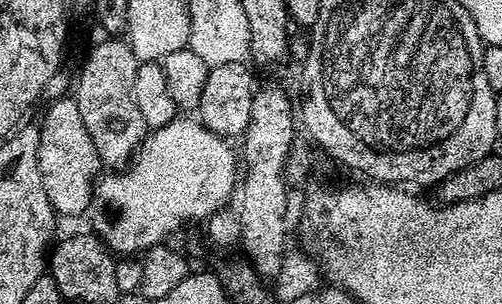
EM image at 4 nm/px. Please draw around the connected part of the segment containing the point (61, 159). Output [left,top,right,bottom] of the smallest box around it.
[38,98,102,216]

